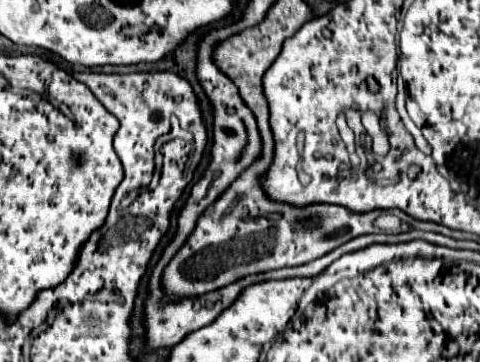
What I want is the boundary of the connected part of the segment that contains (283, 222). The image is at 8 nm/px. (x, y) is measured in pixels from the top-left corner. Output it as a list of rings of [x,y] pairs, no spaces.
[[[266,150],[262,152],[260,162],[254,162],[250,170],[214,202],[198,220],[190,242],[176,254],[164,272],[164,288],[170,298],[198,296],[210,290],[228,286],[244,276],[260,274],[284,266],[300,266],[310,260],[316,260],[330,250],[342,246],[344,242],[358,238],[362,234],[380,232],[374,226],[374,220],[382,214],[394,214],[402,220],[402,232],[410,230],[436,230],[444,236],[450,236],[452,230],[432,222],[418,222],[402,210],[370,210],[370,212],[352,212],[350,208],[336,204],[308,204],[292,206],[288,202],[272,200],[262,190],[262,178],[272,166],[272,160]]]

